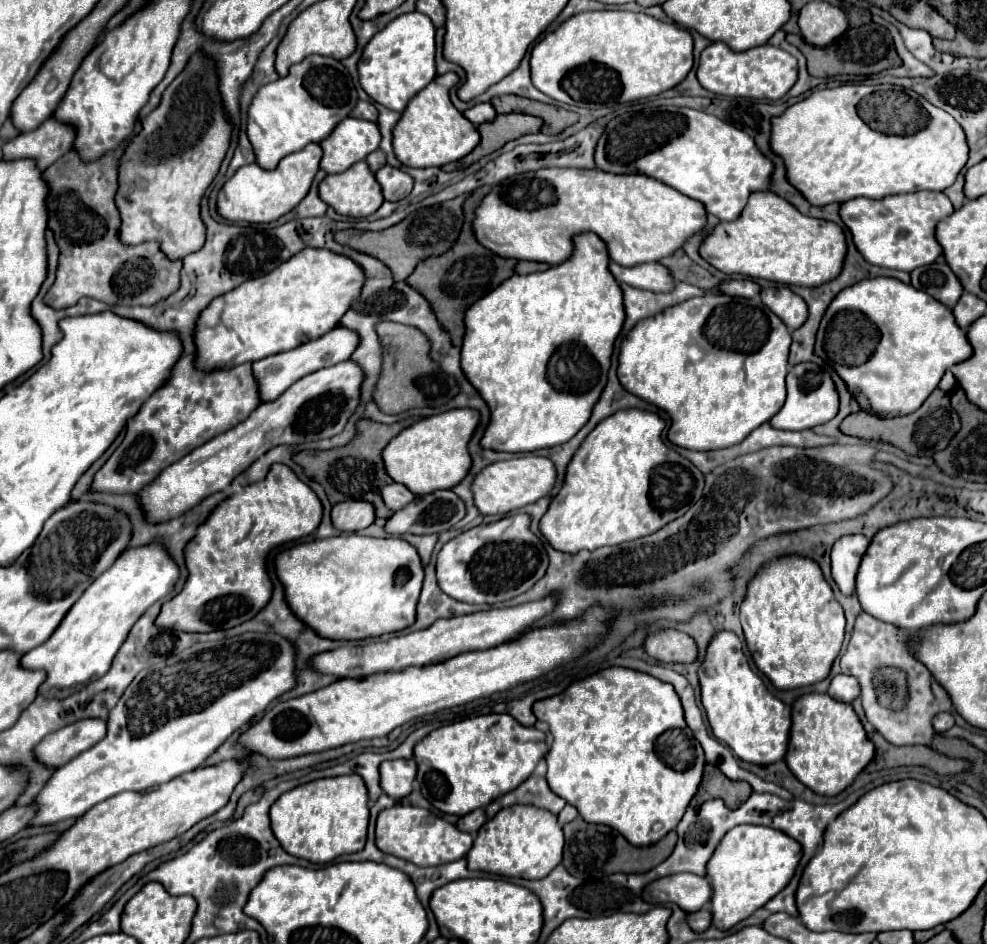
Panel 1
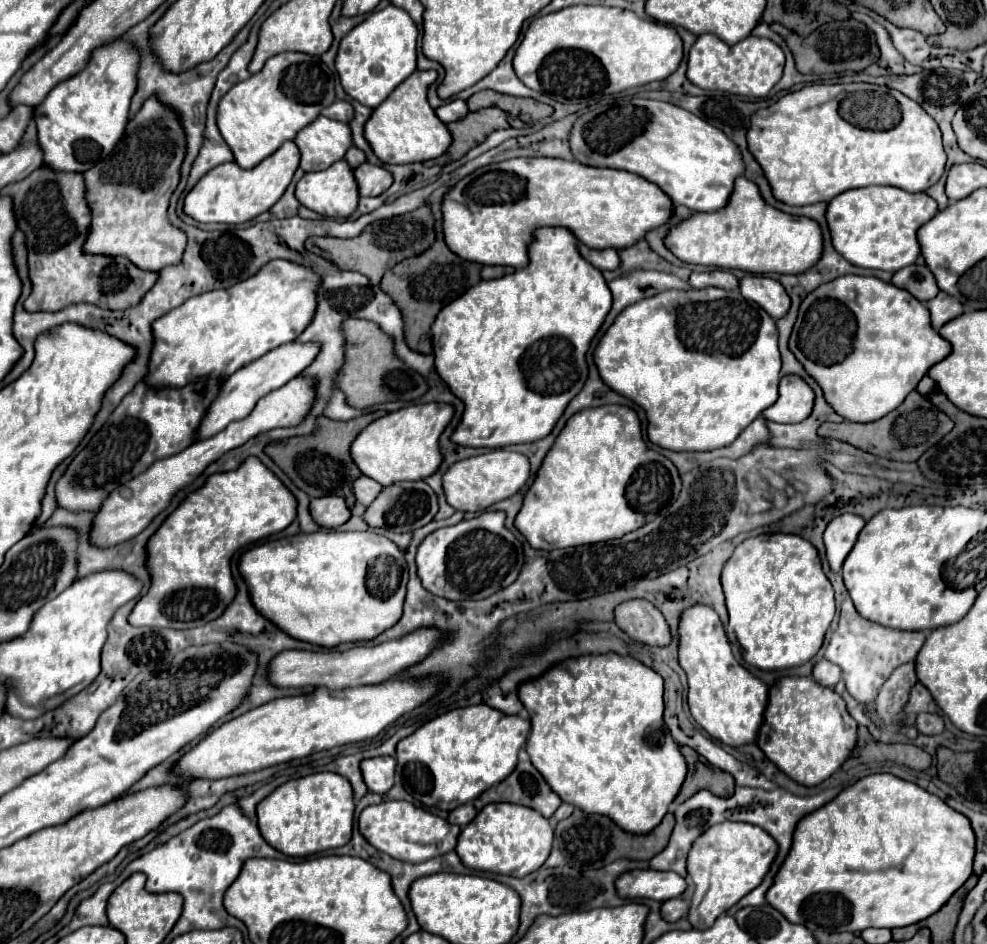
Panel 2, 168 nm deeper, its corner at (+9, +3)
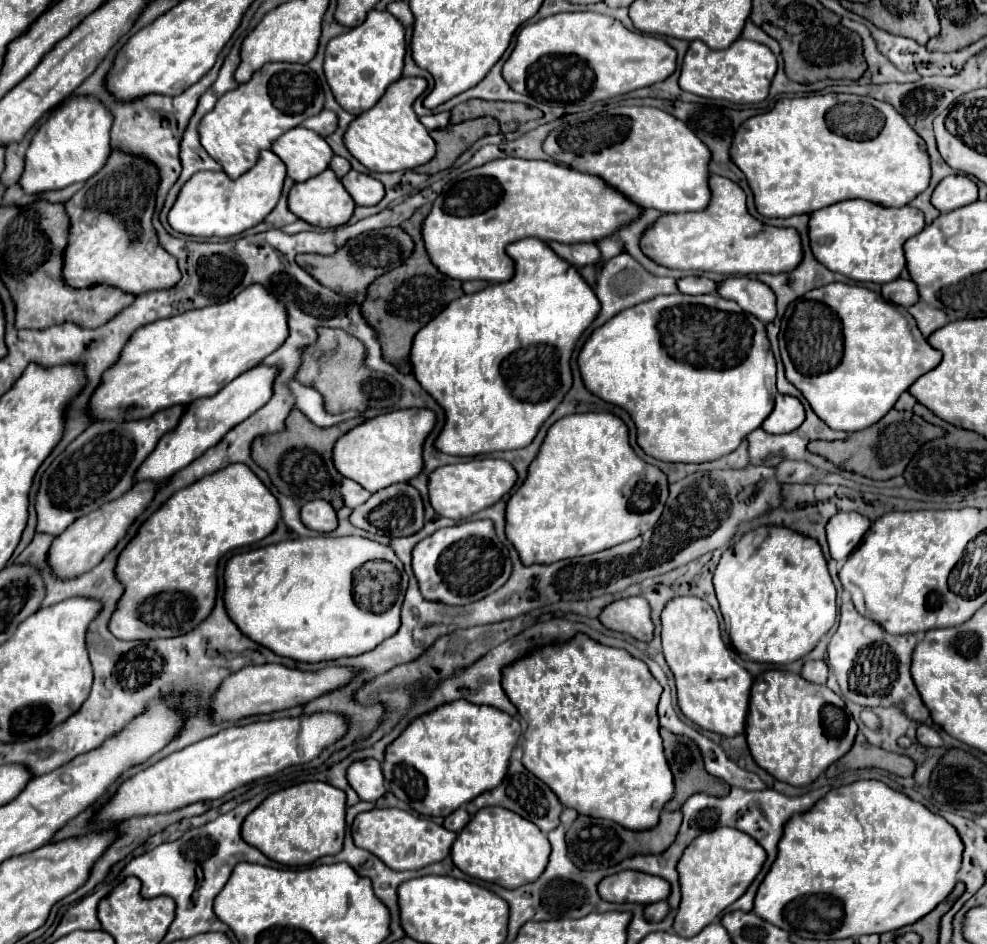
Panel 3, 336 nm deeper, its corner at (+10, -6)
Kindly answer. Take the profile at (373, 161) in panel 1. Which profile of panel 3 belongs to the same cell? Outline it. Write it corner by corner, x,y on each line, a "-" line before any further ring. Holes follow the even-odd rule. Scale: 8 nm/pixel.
334,156
334,160
332,160
330,168
336,172
336,176
338,176
338,178
342,178
346,172
350,172
350,170
352,170
350,162
348,162
346,158
340,158
340,156

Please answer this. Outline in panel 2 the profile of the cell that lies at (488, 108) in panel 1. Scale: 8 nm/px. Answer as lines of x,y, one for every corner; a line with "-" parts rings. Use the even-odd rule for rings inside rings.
455,99
455,101
445,103
445,105
441,105
441,107
435,109
435,115
437,115
443,123
457,121
457,119
461,119
465,113
467,113
467,103
465,103
463,99

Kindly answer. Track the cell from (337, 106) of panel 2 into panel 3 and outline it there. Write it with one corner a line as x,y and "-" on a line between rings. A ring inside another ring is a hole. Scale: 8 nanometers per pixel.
324,110
324,112
316,114
316,116
306,118
300,126
310,128
310,130
318,132
320,136
330,136
338,128
338,116
334,116
334,112
330,112
330,110

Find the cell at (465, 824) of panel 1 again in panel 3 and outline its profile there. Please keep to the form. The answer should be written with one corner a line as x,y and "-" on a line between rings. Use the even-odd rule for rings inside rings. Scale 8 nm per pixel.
458,808
456,812
452,812
452,814
444,820
444,828
446,828
446,830
460,832
468,822
470,822
470,814
468,814
464,808

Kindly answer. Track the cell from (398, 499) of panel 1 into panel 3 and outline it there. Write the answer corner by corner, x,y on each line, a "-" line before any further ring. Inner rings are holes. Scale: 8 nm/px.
348,478
342,480
340,492
342,492
344,504
346,504
348,508
356,508
356,506
364,504
364,502
370,498
370,492
366,492
362,486
358,486
354,480
348,480

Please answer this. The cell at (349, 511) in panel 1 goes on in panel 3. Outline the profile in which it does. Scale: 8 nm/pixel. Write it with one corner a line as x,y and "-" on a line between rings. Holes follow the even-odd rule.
312,500
302,506
302,522
316,532
334,532
338,528
336,512
326,500

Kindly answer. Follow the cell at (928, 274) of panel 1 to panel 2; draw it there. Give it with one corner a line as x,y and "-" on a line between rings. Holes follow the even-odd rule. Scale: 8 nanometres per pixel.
921,261
915,263
915,265
903,267
901,271
893,273
891,283
895,287
901,287
901,289
909,291
915,299
919,299
923,303
927,299
933,299
939,293
939,287
935,283
935,277
931,277
931,271

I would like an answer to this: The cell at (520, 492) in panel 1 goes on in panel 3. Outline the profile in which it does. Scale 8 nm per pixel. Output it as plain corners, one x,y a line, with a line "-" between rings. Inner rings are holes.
474,458
468,462
442,466
430,474
430,504
440,516
452,520
466,520
472,514
494,506
504,494
512,490
516,484
518,474
510,462
500,458

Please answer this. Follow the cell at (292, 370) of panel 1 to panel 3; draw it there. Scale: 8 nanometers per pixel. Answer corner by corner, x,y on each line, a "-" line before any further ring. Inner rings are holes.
260,364
260,366
244,372
236,380
232,380
232,384
226,384
218,394
194,400
188,406
188,410
184,412
178,428
174,432
166,434
160,440
160,444
156,446
156,450
146,458
142,468
138,468
136,482
166,480
166,478
174,476
178,470
186,468
196,458
200,458
208,448
218,444
218,440
222,440
222,436
226,436
226,432
230,432
230,428
234,428
234,424
240,424
242,420
246,420
246,416
252,416
256,410
260,410
272,398
274,380
276,380
274,368

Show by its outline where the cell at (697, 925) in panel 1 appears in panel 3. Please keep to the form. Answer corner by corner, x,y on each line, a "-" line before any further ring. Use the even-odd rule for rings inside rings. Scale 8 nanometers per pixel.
666,900
656,902
656,904
650,904
650,906
644,908
644,916
650,922
662,922
668,916
668,912
670,912
670,906
666,904

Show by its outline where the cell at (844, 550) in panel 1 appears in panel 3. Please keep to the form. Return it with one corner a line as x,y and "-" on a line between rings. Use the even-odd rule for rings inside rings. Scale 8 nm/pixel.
840,512
832,516
826,524
830,556
836,562
844,562
850,556
850,552
858,546
868,528
870,520
858,512

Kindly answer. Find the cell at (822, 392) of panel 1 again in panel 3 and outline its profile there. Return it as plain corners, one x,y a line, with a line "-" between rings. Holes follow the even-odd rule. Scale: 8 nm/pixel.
778,394
776,396
776,406
774,406
772,414
764,420
762,428
768,434
786,434
786,432
792,432
794,428
798,428
802,424
804,416
806,416
804,406
798,398

